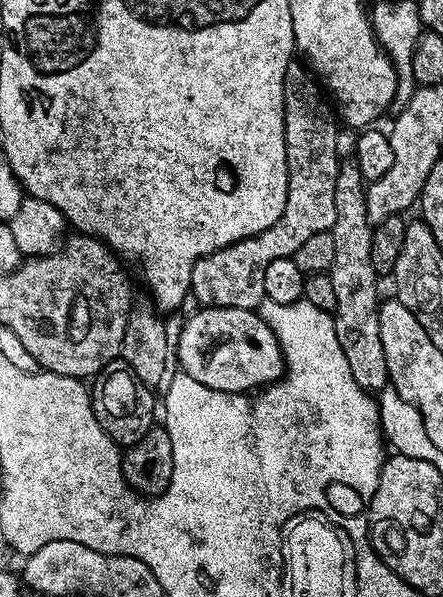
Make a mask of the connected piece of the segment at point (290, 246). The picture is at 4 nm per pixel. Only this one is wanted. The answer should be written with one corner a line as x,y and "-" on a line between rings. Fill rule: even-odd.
292,60
285,68
283,81
283,123
285,124
285,156
287,157
287,199
285,208
273,224
273,228
265,228
252,238
237,240
193,264
191,277
191,293
195,294
200,307
220,306
221,308
245,308
258,311
265,301
263,281
265,268
273,264
273,260
290,258
309,240
309,236
317,236
317,232
330,230
335,223
337,208
335,207
335,193
337,192
337,176
339,170
331,170
331,134
327,134
327,120
325,120
325,104
321,99
325,97
320,83
314,73
302,61

